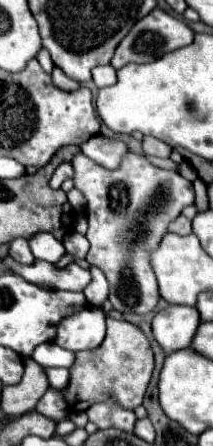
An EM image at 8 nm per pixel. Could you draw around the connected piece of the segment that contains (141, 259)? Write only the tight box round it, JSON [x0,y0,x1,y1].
[73,152,195,314]

